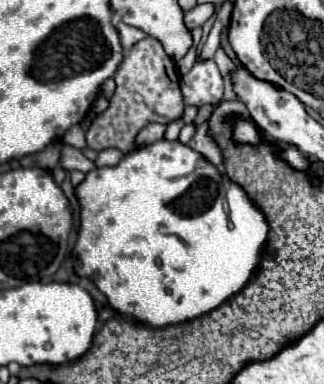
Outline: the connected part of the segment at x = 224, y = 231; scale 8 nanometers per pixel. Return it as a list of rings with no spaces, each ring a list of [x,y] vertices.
[[[156,141],[152,145],[138,147],[136,151],[124,155],[124,159],[116,167],[98,167],[90,171],[84,179],[84,183],[78,185],[76,189],[78,201],[82,205],[80,213],[80,233],[78,241],[74,245],[71,253],[71,259],[75,273],[80,277],[92,277],[92,281],[98,285],[98,289],[108,297],[110,305],[120,311],[128,313],[134,319],[140,319],[142,323],[148,323],[152,327],[166,327],[172,323],[182,323],[194,317],[200,317],[212,309],[216,309],[220,303],[224,303],[228,297],[236,295],[248,279],[254,275],[254,269],[258,269],[262,255],[266,253],[266,241],[268,241],[268,231],[270,225],[266,221],[266,215],[262,209],[250,199],[250,195],[232,179],[226,177],[226,173],[220,173],[210,161],[206,161],[198,151],[190,149],[188,145],[180,141]]]

